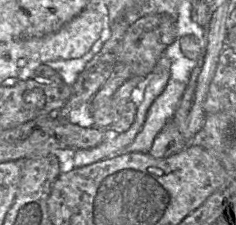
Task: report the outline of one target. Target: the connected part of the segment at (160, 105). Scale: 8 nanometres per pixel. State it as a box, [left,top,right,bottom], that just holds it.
[125,79,185,153]

